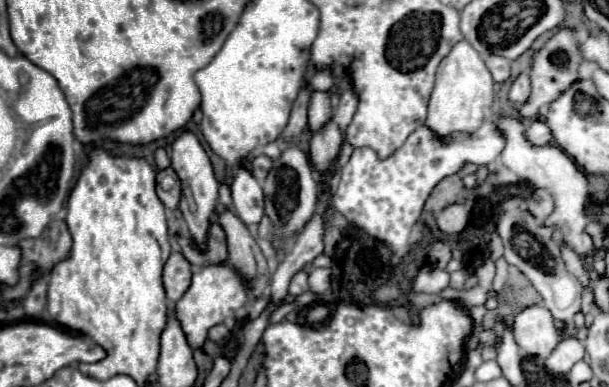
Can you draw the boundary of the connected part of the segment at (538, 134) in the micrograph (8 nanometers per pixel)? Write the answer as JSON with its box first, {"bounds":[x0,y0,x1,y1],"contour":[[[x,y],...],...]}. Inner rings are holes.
{"bounds":[527,121,553,145],"contour":[[[533,121],[529,125],[529,129],[527,129],[527,139],[533,145],[545,145],[545,143],[553,141],[553,133],[551,133],[551,129],[543,121]]]}

